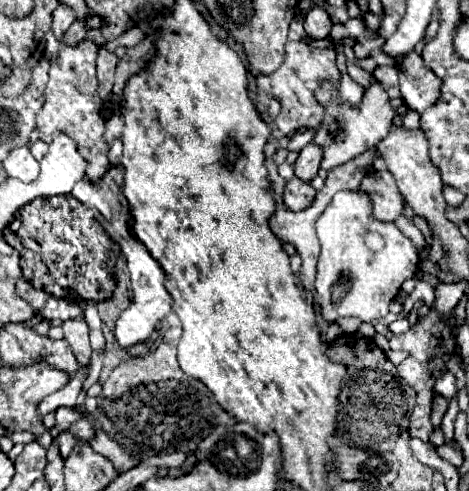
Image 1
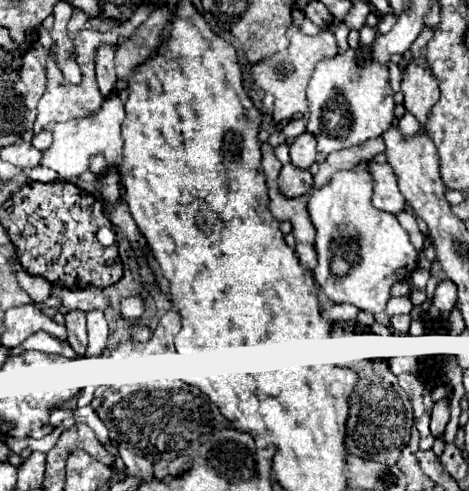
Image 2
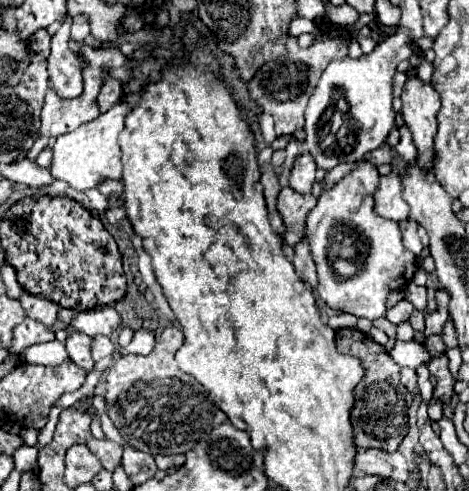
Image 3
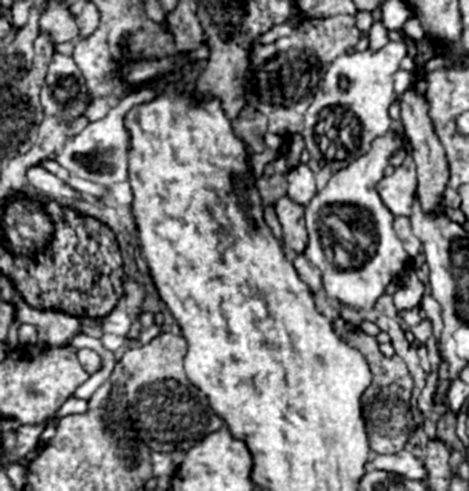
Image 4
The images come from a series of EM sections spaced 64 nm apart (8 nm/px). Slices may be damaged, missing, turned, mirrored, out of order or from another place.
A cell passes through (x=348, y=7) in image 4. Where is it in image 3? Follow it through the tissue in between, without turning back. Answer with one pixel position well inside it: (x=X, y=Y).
(x=309, y=6)

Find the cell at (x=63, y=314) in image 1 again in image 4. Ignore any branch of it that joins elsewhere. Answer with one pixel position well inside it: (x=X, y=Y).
(x=117, y=323)

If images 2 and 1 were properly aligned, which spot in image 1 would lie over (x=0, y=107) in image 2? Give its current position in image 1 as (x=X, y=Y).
(x=1, y=120)

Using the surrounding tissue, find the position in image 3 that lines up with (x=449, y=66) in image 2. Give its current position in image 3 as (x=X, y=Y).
(x=449, y=70)

